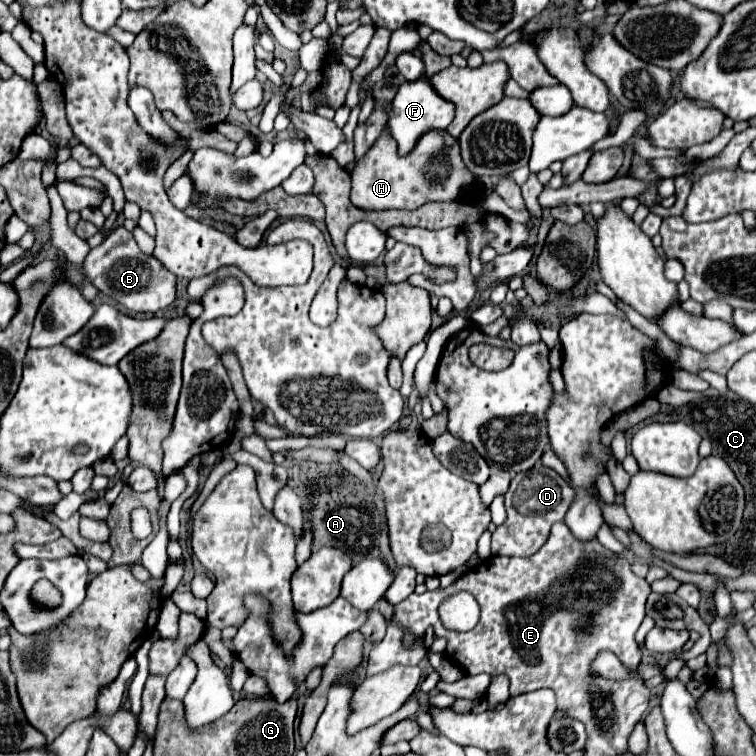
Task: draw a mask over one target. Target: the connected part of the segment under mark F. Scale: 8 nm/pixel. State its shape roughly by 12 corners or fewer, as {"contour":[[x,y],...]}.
{"contour":[[427,79],[405,81],[387,127],[405,155],[429,129],[447,129],[455,105]]}

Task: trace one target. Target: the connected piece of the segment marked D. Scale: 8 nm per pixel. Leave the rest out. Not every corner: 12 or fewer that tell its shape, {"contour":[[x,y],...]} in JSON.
{"contour":[[537,463],[513,477],[493,555],[533,555],[575,491]]}

